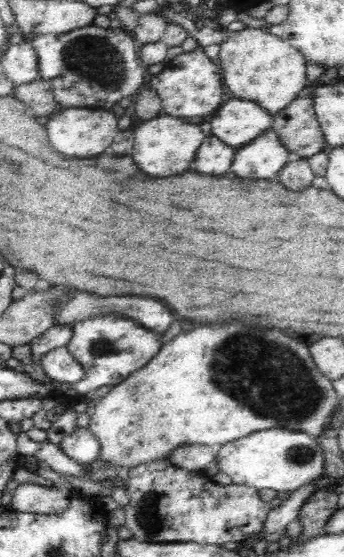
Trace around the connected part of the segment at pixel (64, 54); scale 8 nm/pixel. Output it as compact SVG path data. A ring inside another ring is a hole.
M89 25L65 34L37 35L29 41L38 57L38 75L42 81L50 84L54 100L59 109L65 108L111 108L115 102L123 98L135 96L145 86L146 66L139 59L138 45L133 34L119 27L103 28Z

